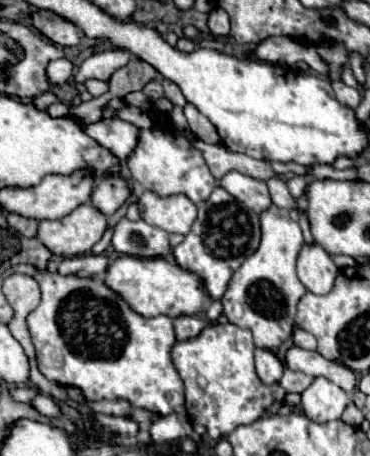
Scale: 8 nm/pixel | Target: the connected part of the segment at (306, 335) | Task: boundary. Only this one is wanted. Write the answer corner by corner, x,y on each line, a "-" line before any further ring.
295,327
295,331
293,331
293,343
295,343
295,347
301,347
301,349
317,349
317,339
309,333
309,331
305,331
305,329
299,329
299,327

